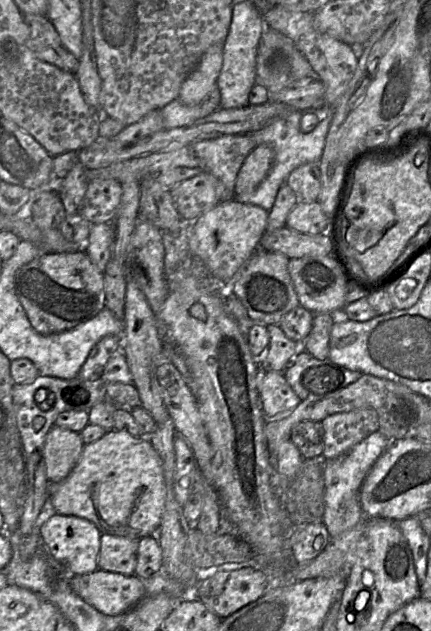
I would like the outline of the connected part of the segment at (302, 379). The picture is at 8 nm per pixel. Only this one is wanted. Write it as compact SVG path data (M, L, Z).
M301 350L287 363L282 374L301 401L317 401L329 397L363 375L359 371L338 366L329 359L319 360L304 350Z

